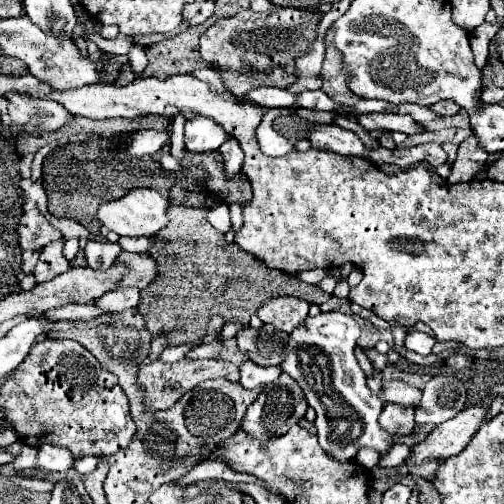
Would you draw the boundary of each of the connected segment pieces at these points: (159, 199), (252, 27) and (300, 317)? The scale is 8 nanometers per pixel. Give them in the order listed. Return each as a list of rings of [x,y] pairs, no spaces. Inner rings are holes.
[[[137,188],[127,196],[99,206],[99,222],[119,236],[155,236],[167,226],[169,200],[157,190]]]
[[[275,6],[271,12],[239,12],[235,18],[217,20],[201,34],[201,58],[215,70],[263,70],[269,66],[285,66],[287,60],[299,58],[309,48],[317,24],[309,24],[309,12],[299,8]]]
[[[279,296],[279,298],[273,298],[271,302],[265,302],[257,310],[257,316],[265,324],[273,324],[283,332],[291,332],[307,318],[307,312],[309,312],[307,302],[293,296]]]

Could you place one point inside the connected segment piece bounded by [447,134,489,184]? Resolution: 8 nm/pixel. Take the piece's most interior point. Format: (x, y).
(471, 157)

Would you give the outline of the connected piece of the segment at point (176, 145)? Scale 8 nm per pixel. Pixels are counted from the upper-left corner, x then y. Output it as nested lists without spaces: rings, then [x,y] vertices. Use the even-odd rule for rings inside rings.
[[[178,114],[173,118],[172,129],[171,129],[171,138],[170,138],[170,146],[171,146],[171,154],[178,161],[182,161],[185,159],[186,148],[184,143],[184,126],[185,126],[185,118]]]

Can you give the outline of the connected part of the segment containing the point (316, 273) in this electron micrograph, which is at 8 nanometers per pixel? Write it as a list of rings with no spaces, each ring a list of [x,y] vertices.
[[[307,270],[302,272],[297,272],[295,274],[297,276],[297,280],[301,280],[301,282],[307,282],[307,284],[317,284],[321,278],[325,278],[327,276],[327,270]]]

